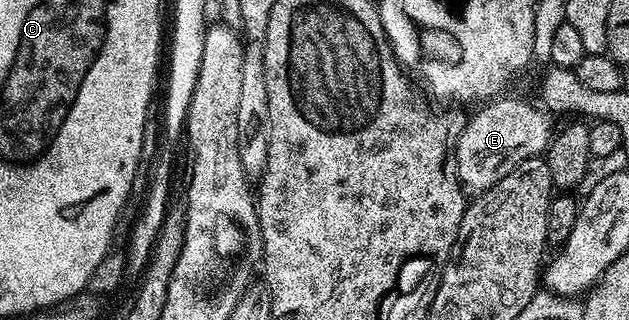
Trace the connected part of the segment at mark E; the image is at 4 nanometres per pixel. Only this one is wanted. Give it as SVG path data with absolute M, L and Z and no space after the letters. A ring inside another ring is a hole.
M503 97L480 105L480 110L460 132L459 143L453 146L453 166L459 169L458 181L464 187L472 186L475 192L482 192L497 184L501 176L509 176L509 172L513 172L521 160L542 155L553 137L552 119L538 105L530 106L519 98Z

